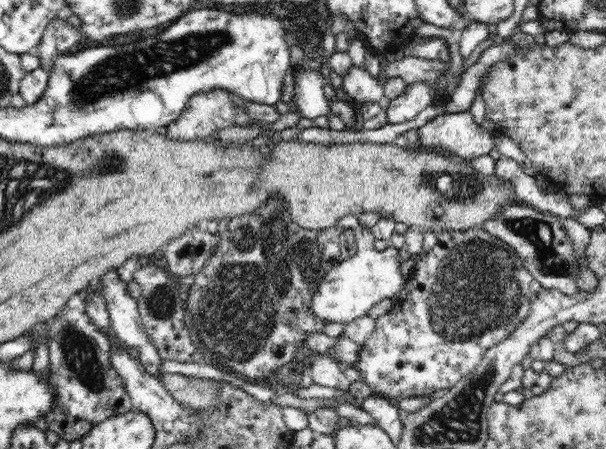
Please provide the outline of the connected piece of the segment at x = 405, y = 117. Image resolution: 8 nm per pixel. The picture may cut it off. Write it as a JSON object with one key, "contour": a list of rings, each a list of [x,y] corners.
{"contour":[[[424,83],[407,85],[399,97],[389,100],[385,111],[387,124],[401,125],[413,121],[427,105],[434,103],[432,93],[433,89]]]}

